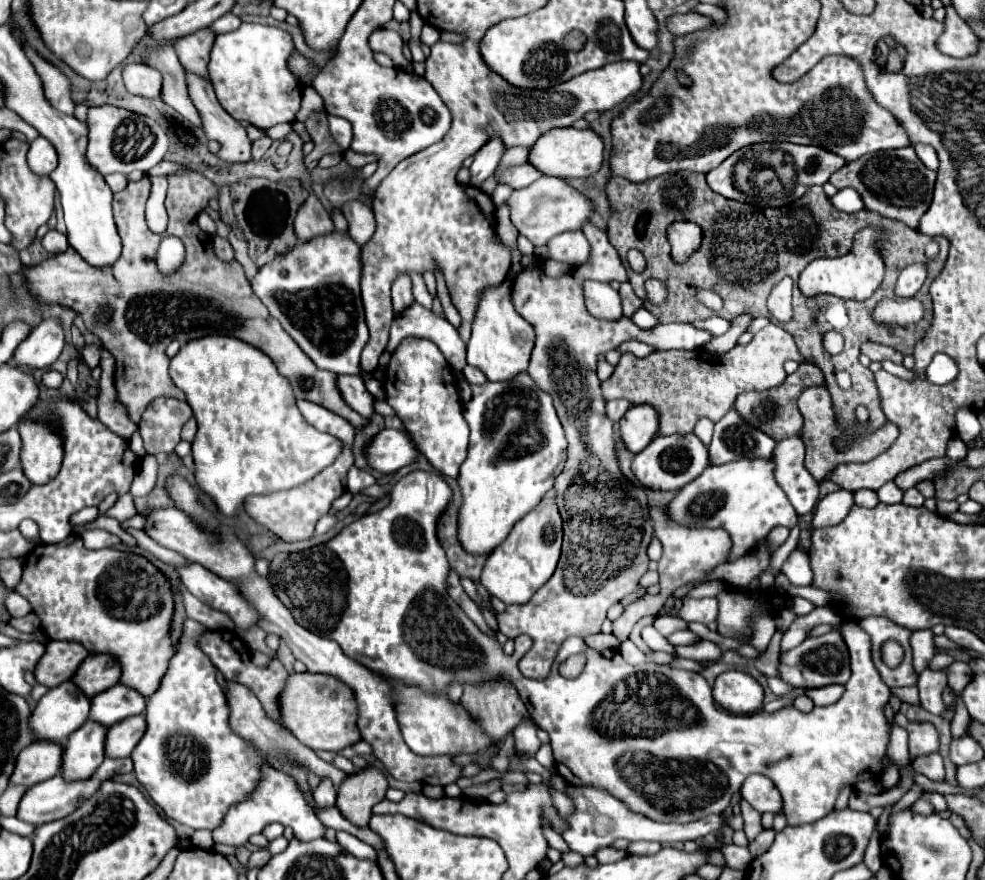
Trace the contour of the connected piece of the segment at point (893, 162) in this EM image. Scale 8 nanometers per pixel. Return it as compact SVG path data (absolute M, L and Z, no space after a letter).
M912 147L890 149L882 153L872 153L872 155L868 153L866 157L846 163L830 177L830 183L836 189L846 189L846 187L856 189L864 201L864 209L876 211L888 219L902 221L912 229L918 229L920 217L926 213L926 209L932 203L934 181L936 181L936 171L928 169L918 159Z

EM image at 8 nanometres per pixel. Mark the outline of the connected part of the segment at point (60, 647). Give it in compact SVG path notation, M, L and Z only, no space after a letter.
M50 641L46 645L46 653L36 665L34 677L38 683L46 687L58 687L60 683L74 677L80 663L88 657L86 649L78 643L68 641Z

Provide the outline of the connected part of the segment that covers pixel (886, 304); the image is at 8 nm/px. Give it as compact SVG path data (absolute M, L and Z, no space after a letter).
M884 298L874 308L873 319L878 323L918 323L924 315L924 307L918 299L904 299L895 301L894 299Z

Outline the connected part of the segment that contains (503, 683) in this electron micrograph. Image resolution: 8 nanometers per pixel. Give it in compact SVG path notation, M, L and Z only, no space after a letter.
M492 679L480 685L464 683L462 705L472 711L488 735L502 741L524 717L526 705L518 697L518 689L508 679Z

